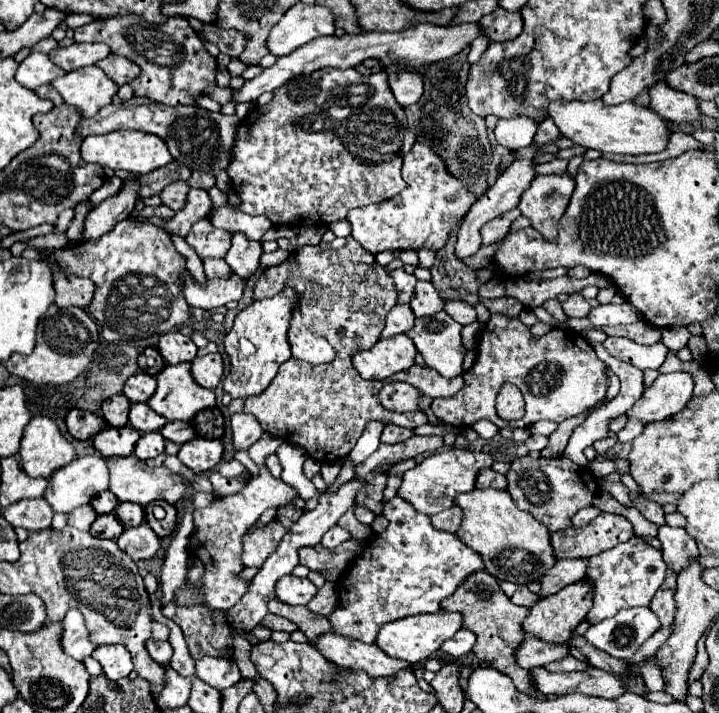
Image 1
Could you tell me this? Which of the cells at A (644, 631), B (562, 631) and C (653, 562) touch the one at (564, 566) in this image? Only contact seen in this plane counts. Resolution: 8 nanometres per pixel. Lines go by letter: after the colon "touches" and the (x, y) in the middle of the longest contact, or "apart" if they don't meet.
A: apart
B: touches (562, 588)
C: touches (586, 568)

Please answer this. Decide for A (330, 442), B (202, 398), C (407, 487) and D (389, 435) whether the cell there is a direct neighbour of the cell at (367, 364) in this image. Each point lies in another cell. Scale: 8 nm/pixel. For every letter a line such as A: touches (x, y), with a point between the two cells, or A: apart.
A: touches (360, 375)
B: apart
C: apart
D: apart

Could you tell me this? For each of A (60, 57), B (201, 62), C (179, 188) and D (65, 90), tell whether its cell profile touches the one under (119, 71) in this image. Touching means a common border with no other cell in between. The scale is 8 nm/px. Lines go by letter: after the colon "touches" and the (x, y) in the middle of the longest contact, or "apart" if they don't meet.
A: touches (103, 59)
B: touches (132, 61)
C: apart
D: touches (107, 75)

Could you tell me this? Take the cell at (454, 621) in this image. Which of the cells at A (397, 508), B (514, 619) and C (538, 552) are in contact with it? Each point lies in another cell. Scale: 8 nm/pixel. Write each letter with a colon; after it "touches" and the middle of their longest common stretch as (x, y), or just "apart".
A: touches (403, 618)
B: touches (454, 612)
C: apart

